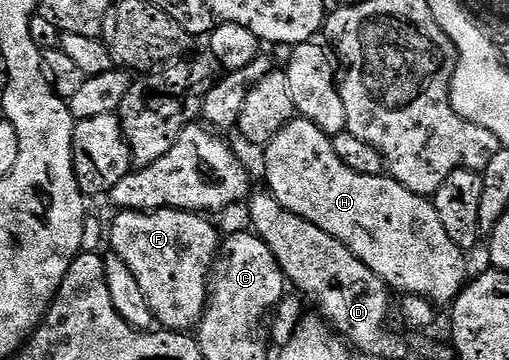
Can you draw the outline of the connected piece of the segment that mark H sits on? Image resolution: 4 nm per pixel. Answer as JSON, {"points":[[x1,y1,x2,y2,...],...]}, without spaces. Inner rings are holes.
{"points":[[299,116,285,124,282,132,263,147,262,154,264,178,272,197,278,199,285,210,302,216,310,224,322,228,322,232,334,236,334,240,346,244,348,251,362,260,370,272,377,274,389,291,396,293,397,290,400,296,418,294,433,304,455,302,469,277,464,267,465,255,452,243,450,236,446,236,438,212,425,195,410,192,390,176,362,176,346,168,346,164,338,160,338,152,334,152,331,137,323,134,313,122]]}

